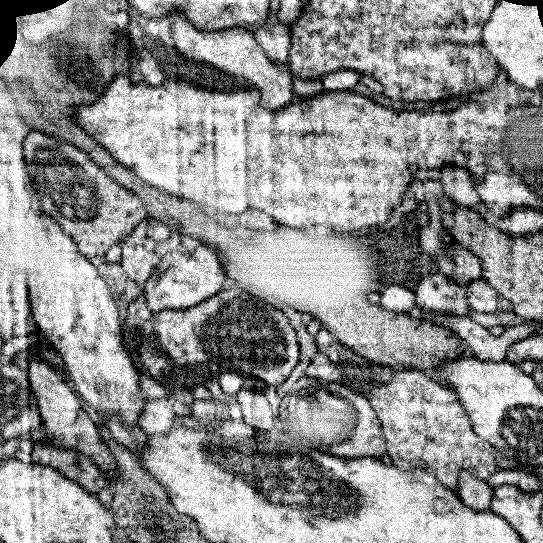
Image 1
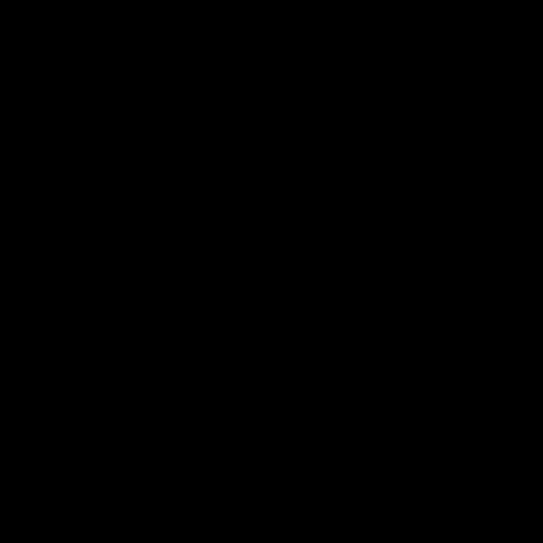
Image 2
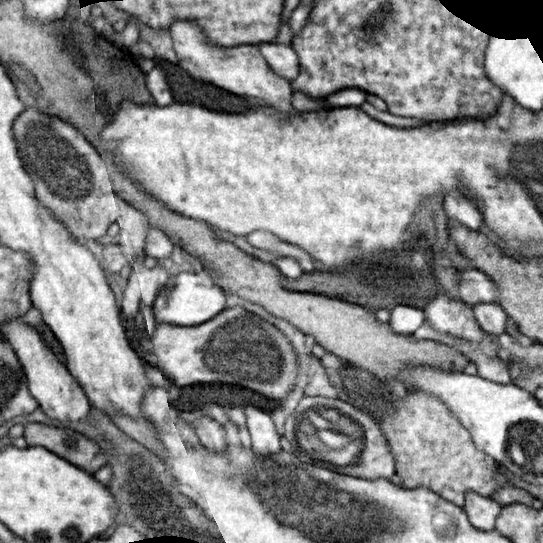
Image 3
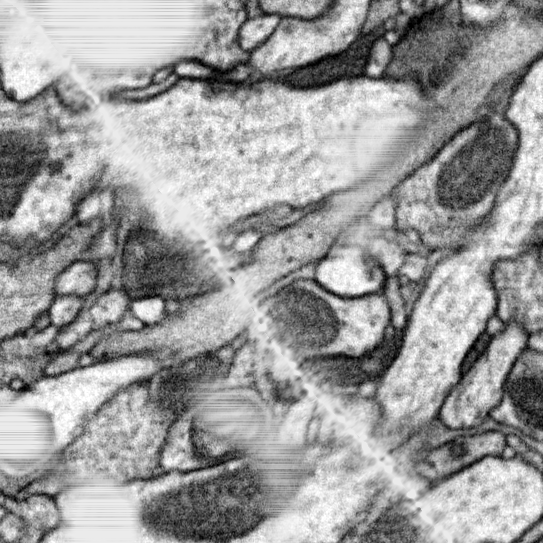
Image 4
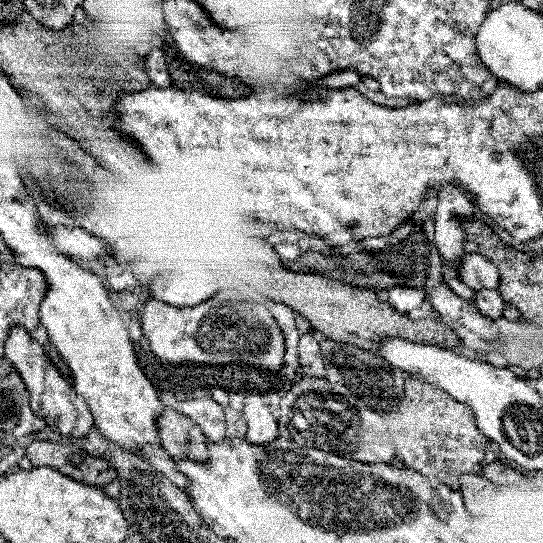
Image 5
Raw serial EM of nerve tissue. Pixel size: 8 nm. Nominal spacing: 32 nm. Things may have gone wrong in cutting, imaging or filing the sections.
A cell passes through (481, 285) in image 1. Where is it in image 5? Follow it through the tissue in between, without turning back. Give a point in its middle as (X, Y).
(488, 301)

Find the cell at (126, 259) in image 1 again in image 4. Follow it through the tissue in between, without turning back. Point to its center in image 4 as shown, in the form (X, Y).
(392, 255)

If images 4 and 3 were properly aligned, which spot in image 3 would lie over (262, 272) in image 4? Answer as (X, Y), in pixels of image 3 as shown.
(274, 298)

